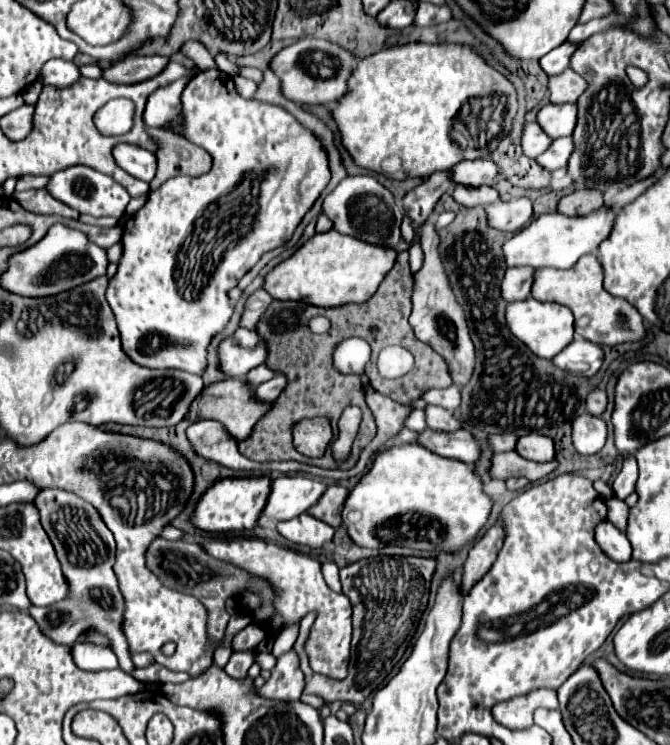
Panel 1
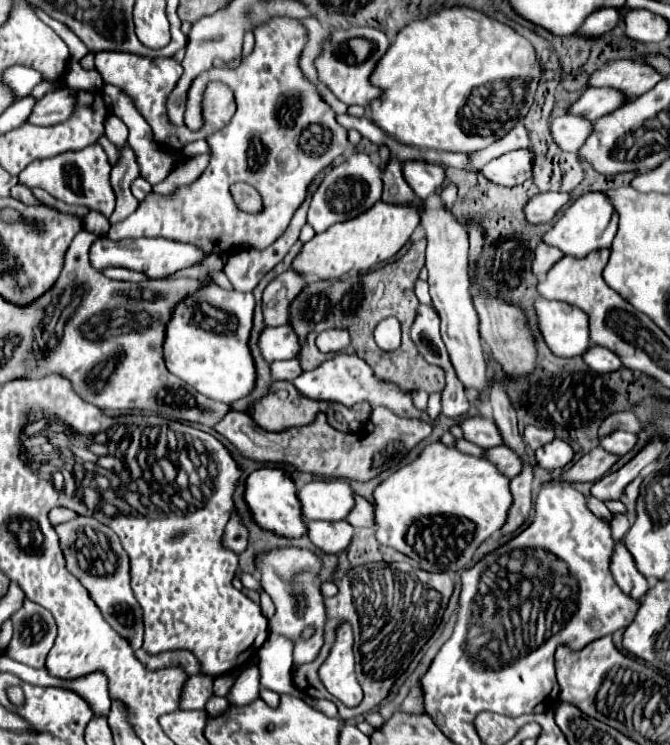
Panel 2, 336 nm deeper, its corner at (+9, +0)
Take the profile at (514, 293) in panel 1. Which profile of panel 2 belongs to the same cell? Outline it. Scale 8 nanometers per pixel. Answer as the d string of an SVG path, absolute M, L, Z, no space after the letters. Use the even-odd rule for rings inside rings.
M541 244L537 246L535 250L535 256L533 256L533 262L531 262L531 270L533 274L537 274L537 278L543 278L547 274L547 270L561 258L563 254L553 248L553 246L547 246L547 244Z

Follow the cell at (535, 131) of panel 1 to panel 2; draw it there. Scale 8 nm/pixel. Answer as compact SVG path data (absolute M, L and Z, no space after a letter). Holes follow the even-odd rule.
M561 116L551 120L549 132L553 134L553 140L557 142L557 146L561 146L561 150L577 152L591 134L591 122L579 116Z

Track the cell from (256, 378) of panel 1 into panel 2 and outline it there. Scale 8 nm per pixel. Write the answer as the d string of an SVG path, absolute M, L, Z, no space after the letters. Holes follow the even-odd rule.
M295 358L271 364L271 378L273 380L293 380L299 374L301 374L301 366Z

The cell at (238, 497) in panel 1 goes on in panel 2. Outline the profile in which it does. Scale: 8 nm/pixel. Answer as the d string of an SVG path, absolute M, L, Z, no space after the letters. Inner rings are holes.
M261 468L253 474L247 476L245 480L245 504L255 520L255 524L263 530L269 530L277 536L285 536L285 538L299 538L305 534L305 524L301 518L301 502L297 500L297 492L295 492L295 484L289 478L289 474L285 474L279 468Z

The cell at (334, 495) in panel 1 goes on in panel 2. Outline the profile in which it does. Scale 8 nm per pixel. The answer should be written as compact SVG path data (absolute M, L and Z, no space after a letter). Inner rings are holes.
M355 494L355 506L345 518L353 528L363 528L363 526L373 526L373 506L363 498Z

